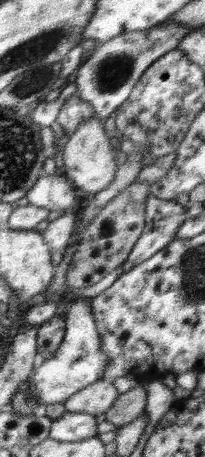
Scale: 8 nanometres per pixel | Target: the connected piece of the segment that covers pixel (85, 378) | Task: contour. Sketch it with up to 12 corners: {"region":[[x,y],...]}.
{"region":[[65,306],[64,342],[28,378],[39,404],[63,403],[104,378],[96,319]]}

